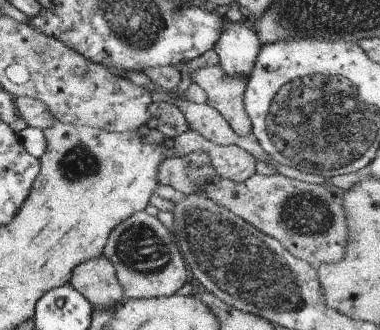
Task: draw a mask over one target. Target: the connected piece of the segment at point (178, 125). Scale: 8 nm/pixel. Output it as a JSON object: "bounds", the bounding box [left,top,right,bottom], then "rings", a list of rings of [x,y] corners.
{"bounds":[148,102,188,139],"rings":[[[152,102],[149,107],[150,121],[148,128],[158,128],[166,138],[174,139],[188,131],[186,120],[176,105],[164,104],[164,102]]]}

